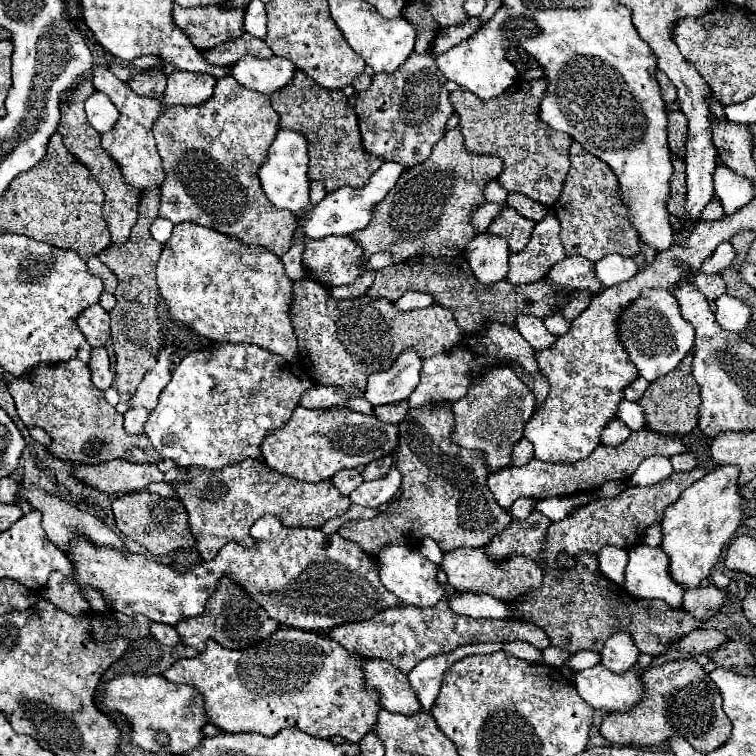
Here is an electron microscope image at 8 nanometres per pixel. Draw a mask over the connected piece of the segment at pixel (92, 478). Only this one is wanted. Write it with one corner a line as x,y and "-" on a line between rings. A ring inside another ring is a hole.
110,460
96,466
78,464
72,468
72,476
106,494
138,492
152,482
164,480
164,474
158,470
158,466
144,466
124,460

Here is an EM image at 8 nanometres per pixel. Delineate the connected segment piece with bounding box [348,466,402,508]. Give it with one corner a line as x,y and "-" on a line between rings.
392,466
384,478
374,482
362,482
348,498
352,500
352,504
358,504
358,506
380,508
396,496
400,482
402,482
400,472
396,466

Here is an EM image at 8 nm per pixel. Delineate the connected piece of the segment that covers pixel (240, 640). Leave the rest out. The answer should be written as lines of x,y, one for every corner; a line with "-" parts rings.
222,578
220,588
208,600
204,614
176,624
176,630
182,638
182,642
186,646
196,648
198,652
204,652
204,644
208,640
216,640
220,646
230,648
230,650
248,648
248,646
254,646
256,642
268,638
278,628
280,628
280,624
272,622
264,614
264,610
260,610
260,606
256,606
256,602
252,602
252,598
248,598
248,594
244,594
242,590
238,590
238,586
234,582
230,582
230,578

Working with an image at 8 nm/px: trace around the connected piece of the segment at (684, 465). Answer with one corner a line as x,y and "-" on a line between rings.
692,452
676,454
676,456
672,456
670,460
672,460
674,470
680,470
680,472
684,472
684,470
692,470
692,468
696,466
696,456
694,456

